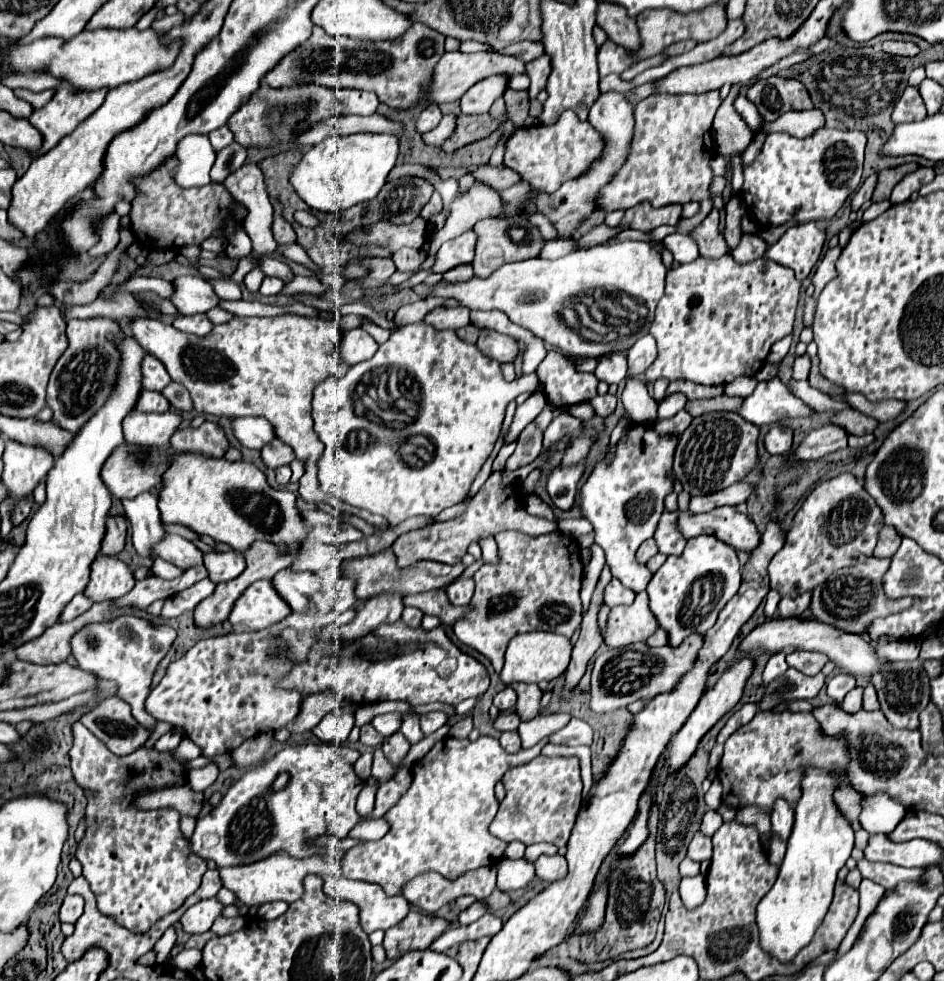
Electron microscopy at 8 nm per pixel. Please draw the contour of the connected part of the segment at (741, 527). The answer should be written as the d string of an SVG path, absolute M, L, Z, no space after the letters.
M718 507L702 515L680 513L678 527L686 539L714 535L736 551L752 551L760 543L760 533L752 519L734 507Z

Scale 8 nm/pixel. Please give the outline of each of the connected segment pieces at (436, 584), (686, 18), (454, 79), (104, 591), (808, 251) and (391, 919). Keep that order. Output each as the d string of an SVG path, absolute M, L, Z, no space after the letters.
M382 551L376 555L368 555L362 559L350 559L344 561L344 569L346 575L350 575L352 579L356 579L356 597L366 601L382 591L402 591L402 593L422 593L422 591L432 591L432 589L440 589L446 587L450 583L454 583L462 573L464 573L464 563L456 563L456 565L444 565L444 563L436 563L436 561L420 561L404 571L400 571L396 567L396 557L394 551Z
M712 5L706 7L702 11L696 13L674 13L670 9L658 9L658 11L644 11L638 15L638 29L640 29L640 39L642 39L642 51L640 51L640 59L658 55L658 51L664 51L670 43L676 41L684 41L684 39L694 39L694 41L710 41L716 35L720 35L726 27L726 11L722 11L722 7Z
M460 51L444 53L442 59L436 63L432 81L426 87L426 91L424 91L424 95L422 95L422 99L418 103L426 101L426 103L442 105L442 103L448 103L448 101L458 101L472 85L476 85L478 81L482 81L482 79L486 79L490 75L514 77L518 73L526 73L526 67L524 67L522 61L518 61L516 57L506 57L506 55L494 53L494 51L482 51L482 53L470 53L470 55L464 55Z
M100 553L92 563L92 577L88 587L84 589L84 595L92 603L114 601L126 595L132 587L132 569L128 569L126 563L118 561L118 557L106 557Z
M810 221L804 225L790 227L774 245L768 247L764 257L778 265L790 267L796 273L796 279L804 281L816 265L824 241L824 231Z
M322 873L324 879L324 895L328 895L330 899L342 899L342 901L350 901L360 909L360 925L362 929L370 935L372 931L386 931L390 927L394 927L396 923L400 923L404 919L404 915L410 911L410 905L406 903L406 899L402 895L394 895L388 897L380 885L374 883L364 883L364 881L352 881L340 875L330 875L330 873Z

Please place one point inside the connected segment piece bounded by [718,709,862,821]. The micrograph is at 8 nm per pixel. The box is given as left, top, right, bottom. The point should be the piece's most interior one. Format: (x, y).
(762, 761)

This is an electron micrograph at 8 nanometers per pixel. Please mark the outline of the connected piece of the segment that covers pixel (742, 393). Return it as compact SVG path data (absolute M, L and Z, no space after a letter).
M738 377L738 379L734 379L732 383L728 383L726 387L724 387L724 393L726 395L736 395L736 397L748 397L752 391L754 391L754 387L756 387L756 379L754 377Z

